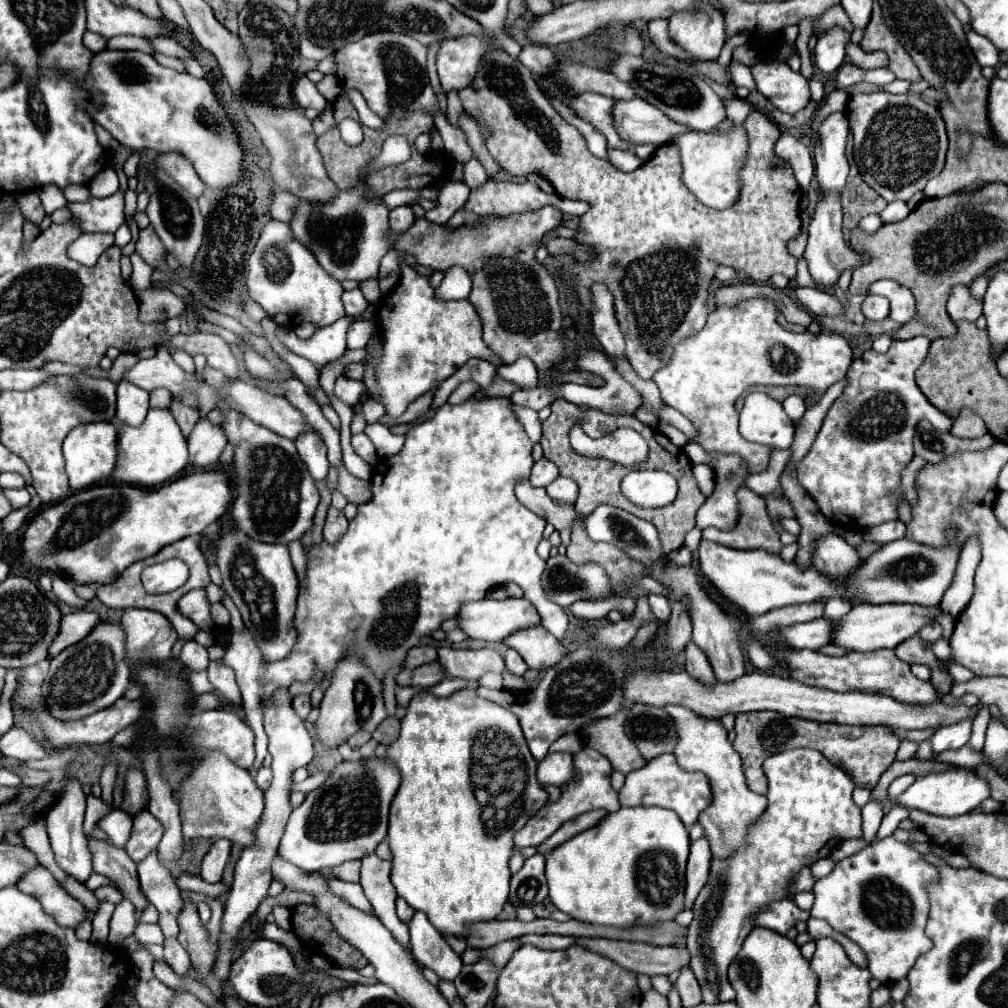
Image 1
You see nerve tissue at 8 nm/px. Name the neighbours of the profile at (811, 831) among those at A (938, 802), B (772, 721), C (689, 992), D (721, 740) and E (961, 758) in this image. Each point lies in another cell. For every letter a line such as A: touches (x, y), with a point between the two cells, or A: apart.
A: apart
B: touches (809, 748)
C: touches (697, 981)
D: touches (746, 831)
E: apart

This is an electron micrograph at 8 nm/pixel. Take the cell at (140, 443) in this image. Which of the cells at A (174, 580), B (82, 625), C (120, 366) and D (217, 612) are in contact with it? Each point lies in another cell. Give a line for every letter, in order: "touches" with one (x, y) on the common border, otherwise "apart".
A: apart
B: apart
C: apart
D: apart

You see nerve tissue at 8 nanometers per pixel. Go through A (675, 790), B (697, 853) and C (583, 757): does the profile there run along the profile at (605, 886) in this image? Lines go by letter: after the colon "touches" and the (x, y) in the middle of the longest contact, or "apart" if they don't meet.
A: touches (662, 807)
B: touches (684, 875)
C: touches (614, 811)

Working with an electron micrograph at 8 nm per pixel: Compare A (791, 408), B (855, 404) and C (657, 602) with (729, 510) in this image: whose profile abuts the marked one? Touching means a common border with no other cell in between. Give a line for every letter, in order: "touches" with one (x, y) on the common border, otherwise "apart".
A: apart
B: apart
C: apart

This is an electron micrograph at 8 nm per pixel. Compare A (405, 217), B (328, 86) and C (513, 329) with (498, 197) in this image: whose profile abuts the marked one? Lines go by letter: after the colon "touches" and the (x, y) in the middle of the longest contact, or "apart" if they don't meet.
A: apart
B: apart
C: touches (519, 212)

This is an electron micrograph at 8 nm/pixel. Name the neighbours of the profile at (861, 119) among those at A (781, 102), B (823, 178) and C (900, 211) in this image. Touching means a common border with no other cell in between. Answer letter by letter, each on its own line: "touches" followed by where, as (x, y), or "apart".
A: apart
B: touches (847, 120)
C: touches (897, 199)

